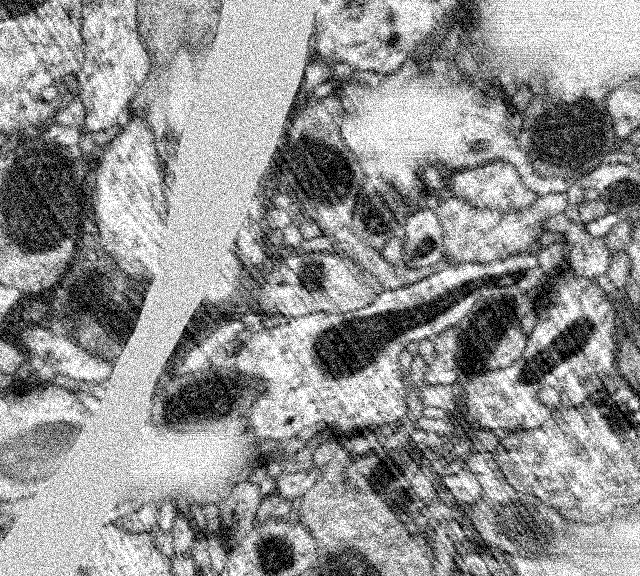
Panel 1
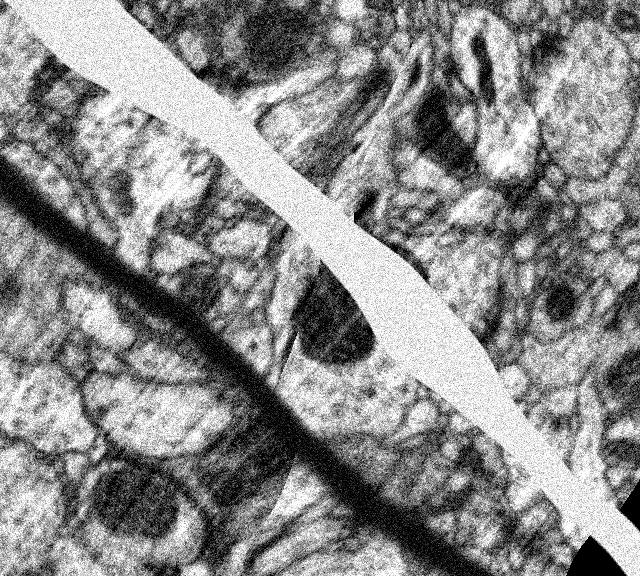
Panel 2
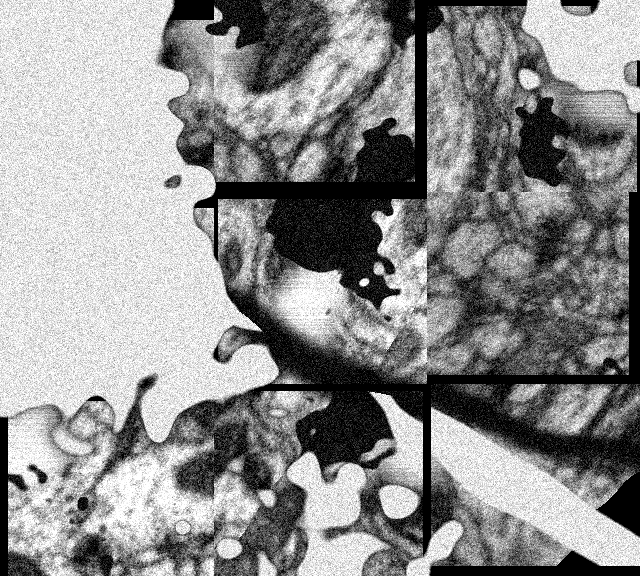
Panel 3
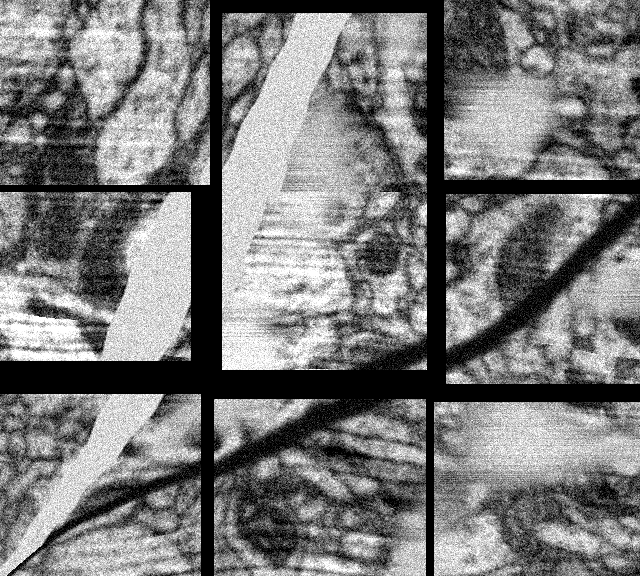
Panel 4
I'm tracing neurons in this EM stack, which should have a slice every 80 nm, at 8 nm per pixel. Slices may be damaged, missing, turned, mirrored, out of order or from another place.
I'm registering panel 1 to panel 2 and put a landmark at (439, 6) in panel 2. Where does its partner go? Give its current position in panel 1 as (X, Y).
(588, 266)

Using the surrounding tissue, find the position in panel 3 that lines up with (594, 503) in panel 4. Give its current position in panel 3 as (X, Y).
(623, 309)

